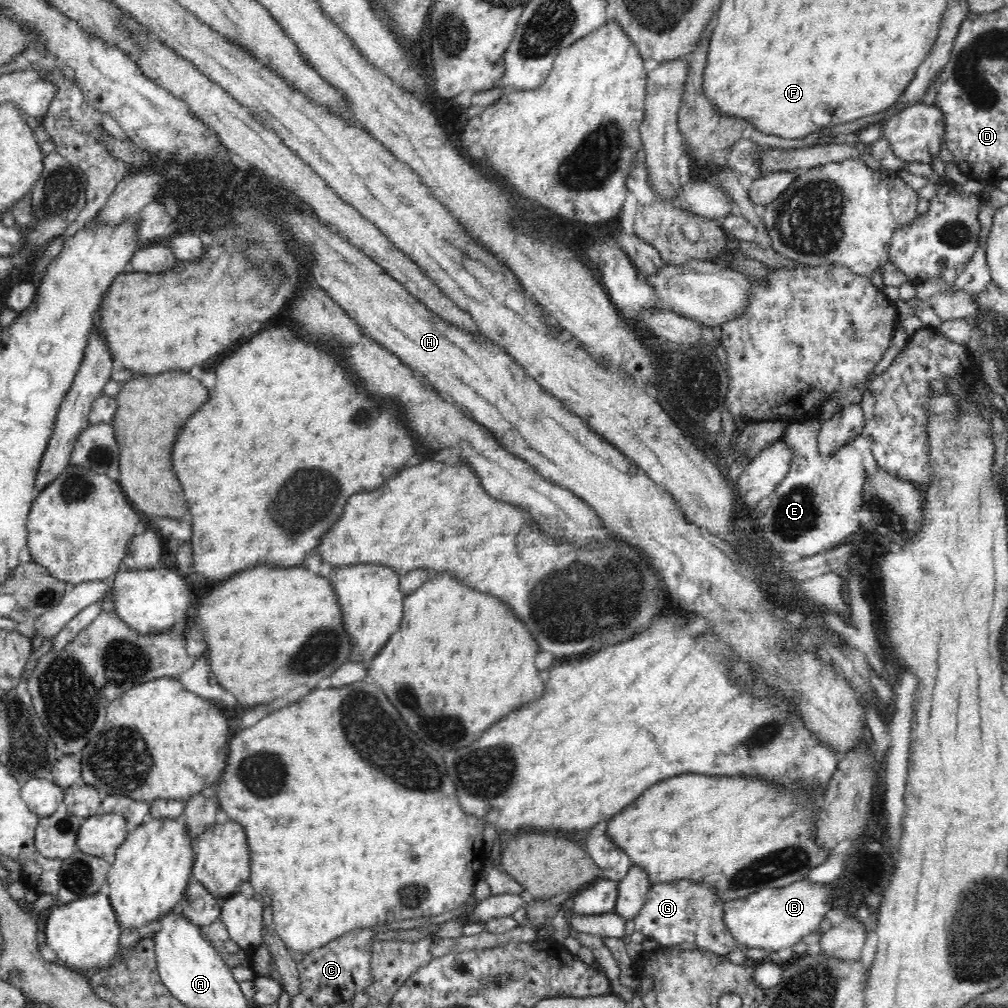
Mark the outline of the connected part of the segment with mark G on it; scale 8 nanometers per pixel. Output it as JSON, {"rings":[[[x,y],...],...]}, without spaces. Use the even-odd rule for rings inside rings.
{"rings":[[[682,879],[679,881],[651,885],[644,906],[635,916],[635,930],[642,932],[646,939],[657,940],[663,949],[672,946],[706,947],[718,954],[727,955],[732,950],[746,952],[748,945],[738,943],[732,931],[728,929],[726,921],[726,902],[716,887],[710,883]]]}

